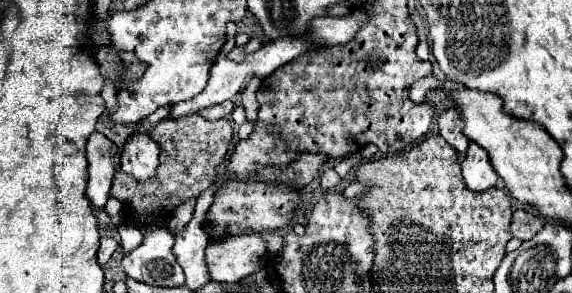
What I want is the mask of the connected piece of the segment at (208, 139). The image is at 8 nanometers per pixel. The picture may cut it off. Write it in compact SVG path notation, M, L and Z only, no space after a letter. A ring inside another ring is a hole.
M192 114L180 120L162 120L158 126L152 128L150 136L162 150L156 178L150 182L136 182L130 180L128 174L120 172L114 178L110 194L126 206L130 218L134 212L154 214L158 220L166 220L176 210L176 206L180 206L188 198L198 198L216 182L218 172L224 168L224 158L228 154L234 132L226 118L210 122L198 114Z

